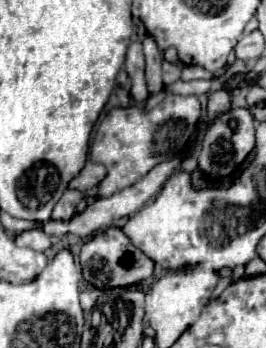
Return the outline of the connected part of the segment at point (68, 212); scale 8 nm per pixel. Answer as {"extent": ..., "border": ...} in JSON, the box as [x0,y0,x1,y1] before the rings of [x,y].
{"extent":[52,191,82,221],"border":[[[66,191],[62,195],[62,199],[56,203],[56,207],[52,211],[52,219],[56,219],[56,221],[70,221],[80,199],[82,199],[82,195],[78,191]]]}

